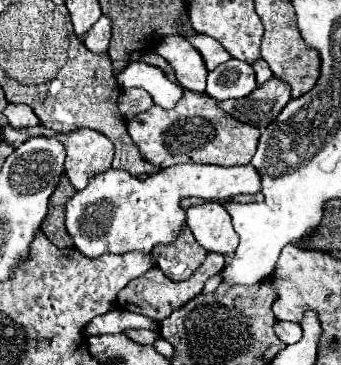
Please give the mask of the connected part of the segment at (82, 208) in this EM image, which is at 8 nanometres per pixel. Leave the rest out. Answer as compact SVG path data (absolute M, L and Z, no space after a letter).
M180 164L180 166L170 166L168 170L162 170L158 174L152 174L146 180L140 180L124 170L110 168L108 172L92 176L88 186L76 192L72 200L68 200L66 230L74 240L74 248L86 258L98 258L104 252L122 254L130 250L140 250L148 254L156 244L172 242L186 226L186 212L180 208L180 200L184 196L200 196L206 200L228 200L236 194L254 194L254 192L260 192L260 174L252 164L232 166L232 168L214 166L214 164Z

